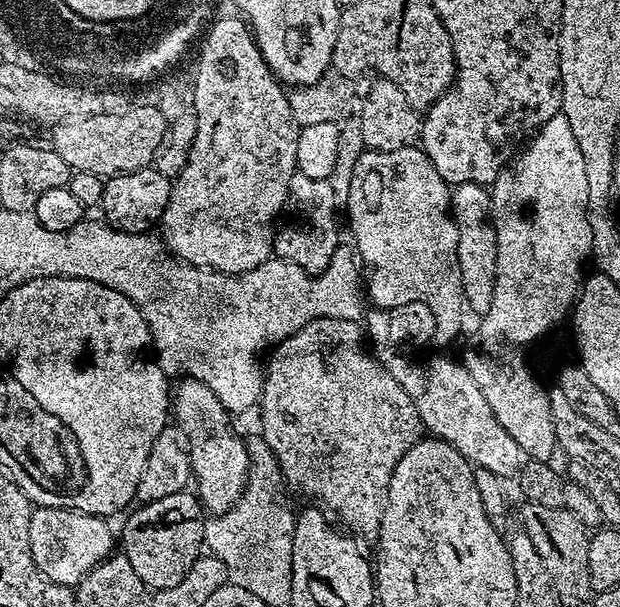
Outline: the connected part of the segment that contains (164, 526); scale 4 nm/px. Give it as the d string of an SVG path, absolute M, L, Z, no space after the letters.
M180 491L163 495L161 499L147 501L136 506L138 509L130 515L119 529L119 549L131 563L135 575L143 579L143 583L150 589L161 589L163 586L174 585L187 573L195 563L197 557L202 556L205 544L205 523L207 520L206 510L203 508L196 492Z

